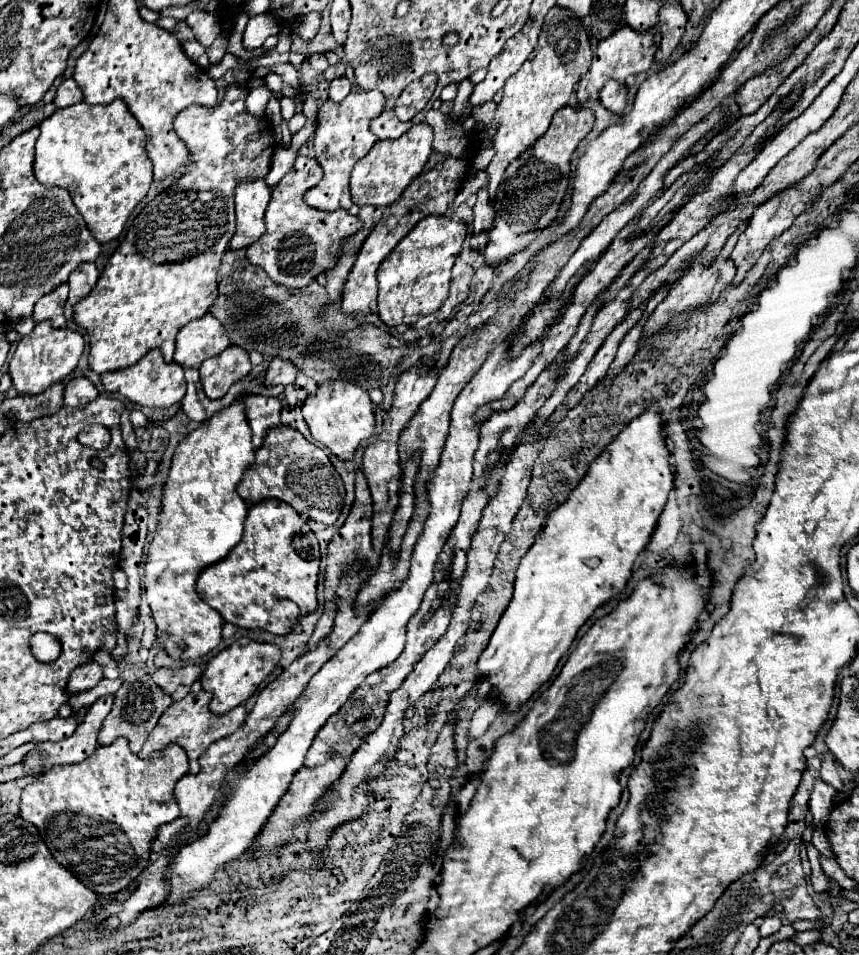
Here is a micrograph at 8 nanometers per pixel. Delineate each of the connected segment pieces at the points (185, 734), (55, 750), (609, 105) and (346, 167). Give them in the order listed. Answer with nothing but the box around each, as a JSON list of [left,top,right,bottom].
[[139,690,247,774],[11,696,113,778],[601,80,627,114],[305,90,385,210]]

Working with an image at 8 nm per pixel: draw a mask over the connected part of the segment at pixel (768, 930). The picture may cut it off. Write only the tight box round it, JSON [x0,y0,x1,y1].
[759,916,781,936]

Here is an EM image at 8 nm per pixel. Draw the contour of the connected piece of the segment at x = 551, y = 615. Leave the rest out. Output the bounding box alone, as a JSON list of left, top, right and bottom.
[477,404,673,710]

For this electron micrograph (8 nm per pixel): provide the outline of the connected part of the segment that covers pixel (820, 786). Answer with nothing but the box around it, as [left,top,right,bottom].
[809,780,837,828]

